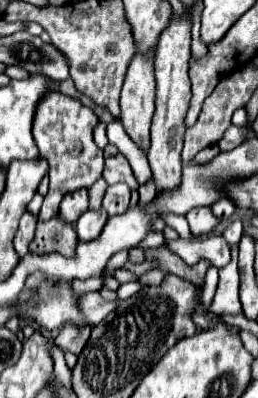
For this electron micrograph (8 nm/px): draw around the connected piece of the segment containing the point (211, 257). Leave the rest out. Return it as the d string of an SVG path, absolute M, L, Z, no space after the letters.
M210 236L206 240L174 240L164 244L168 250L178 254L188 266L194 266L200 260L212 262L218 270L230 262L230 246L222 236Z

